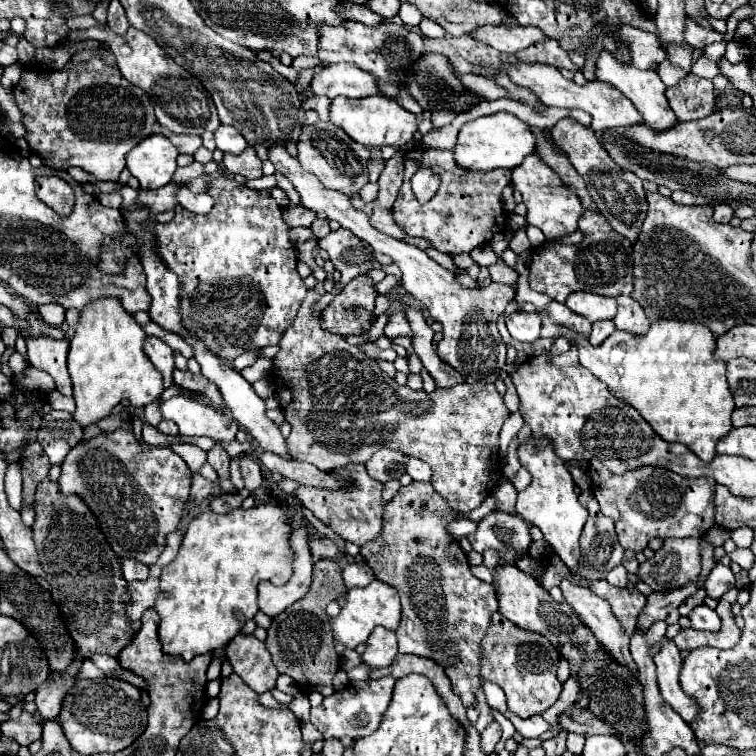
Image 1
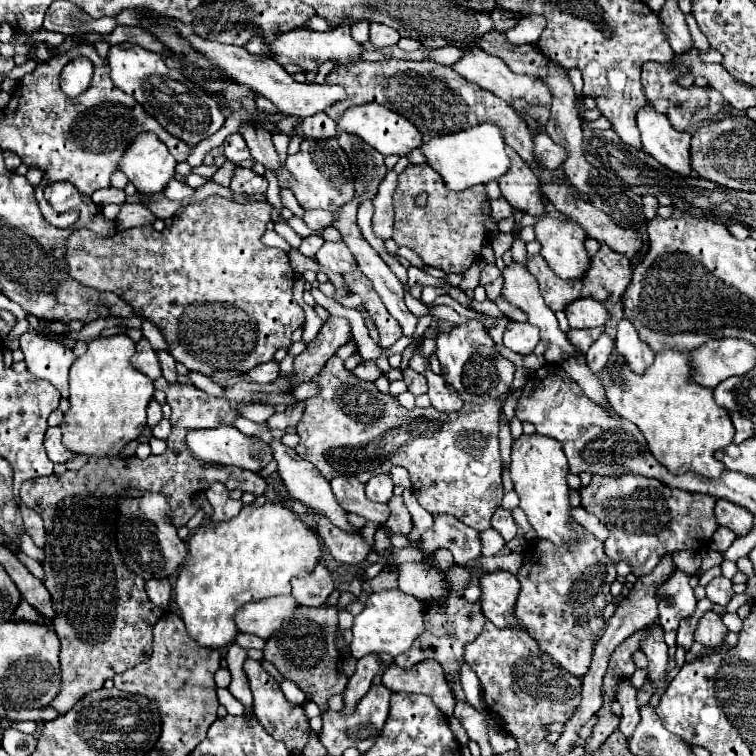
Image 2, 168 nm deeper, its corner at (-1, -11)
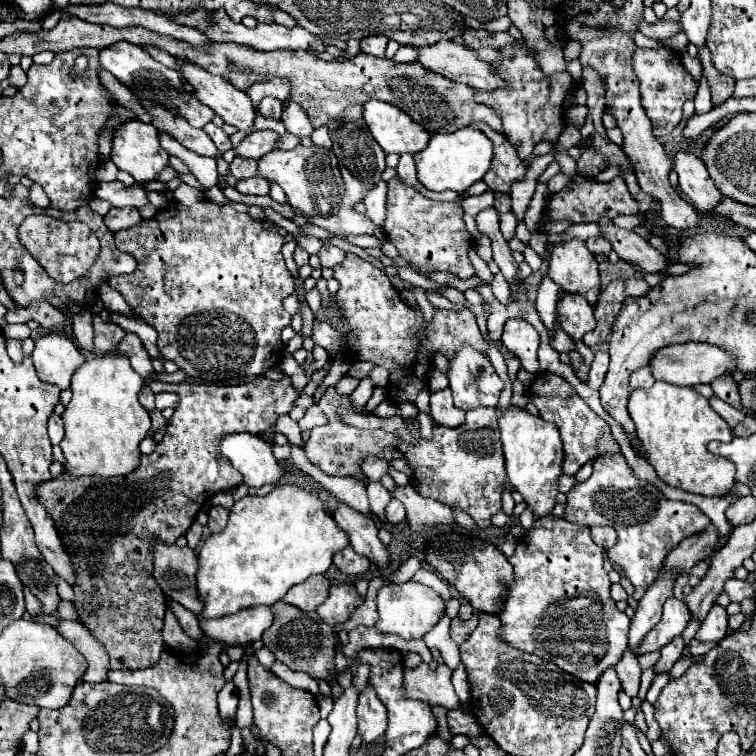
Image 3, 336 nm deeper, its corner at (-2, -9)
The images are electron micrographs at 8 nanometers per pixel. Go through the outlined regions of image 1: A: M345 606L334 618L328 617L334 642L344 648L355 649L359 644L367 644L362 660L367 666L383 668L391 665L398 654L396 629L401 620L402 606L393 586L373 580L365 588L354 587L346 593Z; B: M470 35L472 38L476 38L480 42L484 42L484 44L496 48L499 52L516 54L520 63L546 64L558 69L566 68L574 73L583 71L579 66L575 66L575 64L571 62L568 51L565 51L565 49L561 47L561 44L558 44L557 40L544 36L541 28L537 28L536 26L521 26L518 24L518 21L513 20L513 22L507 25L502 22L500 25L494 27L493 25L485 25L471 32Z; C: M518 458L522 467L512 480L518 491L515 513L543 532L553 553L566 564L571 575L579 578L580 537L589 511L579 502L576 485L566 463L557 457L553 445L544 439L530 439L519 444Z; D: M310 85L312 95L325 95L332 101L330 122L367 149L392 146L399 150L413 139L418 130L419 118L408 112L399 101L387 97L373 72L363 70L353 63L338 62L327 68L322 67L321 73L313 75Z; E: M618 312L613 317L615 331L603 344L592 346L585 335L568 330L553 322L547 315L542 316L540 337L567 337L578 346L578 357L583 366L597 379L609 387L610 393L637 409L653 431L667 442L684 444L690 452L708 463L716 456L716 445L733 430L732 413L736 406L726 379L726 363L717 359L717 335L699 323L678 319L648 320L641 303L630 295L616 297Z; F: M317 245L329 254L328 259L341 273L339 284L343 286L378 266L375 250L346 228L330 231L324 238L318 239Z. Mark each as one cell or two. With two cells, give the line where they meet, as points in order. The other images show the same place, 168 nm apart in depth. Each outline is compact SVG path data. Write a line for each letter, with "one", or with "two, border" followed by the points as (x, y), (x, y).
A: two, border (395, 631), (384, 626), (377, 626), (368, 635), (366, 642)
B: two, border (547, 37), (531, 44), (515, 53)
C: two, border (522, 467), (531, 475), (531, 481), (518, 492)
D: two, border (384, 95), (368, 95), (366, 97), (353, 98), (340, 94), (331, 100)
E: two, border (652, 322), (646, 331), (639, 334), (616, 329)
F: one

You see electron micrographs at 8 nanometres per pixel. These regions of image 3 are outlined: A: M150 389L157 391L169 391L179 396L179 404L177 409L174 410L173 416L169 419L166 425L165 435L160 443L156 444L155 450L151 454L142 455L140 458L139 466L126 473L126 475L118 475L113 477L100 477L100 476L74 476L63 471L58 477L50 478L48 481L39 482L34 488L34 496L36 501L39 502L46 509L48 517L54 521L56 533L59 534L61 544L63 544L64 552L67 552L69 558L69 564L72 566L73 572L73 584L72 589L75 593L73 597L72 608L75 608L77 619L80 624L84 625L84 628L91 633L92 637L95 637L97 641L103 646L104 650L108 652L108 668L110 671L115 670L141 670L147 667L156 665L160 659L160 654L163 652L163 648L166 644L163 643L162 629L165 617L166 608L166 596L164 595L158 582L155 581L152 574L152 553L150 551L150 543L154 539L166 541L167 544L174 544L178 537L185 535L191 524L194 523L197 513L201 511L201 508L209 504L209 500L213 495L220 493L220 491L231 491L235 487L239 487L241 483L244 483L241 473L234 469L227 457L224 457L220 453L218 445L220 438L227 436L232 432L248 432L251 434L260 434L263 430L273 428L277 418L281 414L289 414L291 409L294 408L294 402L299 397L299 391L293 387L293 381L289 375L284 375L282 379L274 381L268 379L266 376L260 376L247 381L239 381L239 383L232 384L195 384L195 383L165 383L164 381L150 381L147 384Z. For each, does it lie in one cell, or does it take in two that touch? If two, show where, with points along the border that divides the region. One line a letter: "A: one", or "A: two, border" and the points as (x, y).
A: one

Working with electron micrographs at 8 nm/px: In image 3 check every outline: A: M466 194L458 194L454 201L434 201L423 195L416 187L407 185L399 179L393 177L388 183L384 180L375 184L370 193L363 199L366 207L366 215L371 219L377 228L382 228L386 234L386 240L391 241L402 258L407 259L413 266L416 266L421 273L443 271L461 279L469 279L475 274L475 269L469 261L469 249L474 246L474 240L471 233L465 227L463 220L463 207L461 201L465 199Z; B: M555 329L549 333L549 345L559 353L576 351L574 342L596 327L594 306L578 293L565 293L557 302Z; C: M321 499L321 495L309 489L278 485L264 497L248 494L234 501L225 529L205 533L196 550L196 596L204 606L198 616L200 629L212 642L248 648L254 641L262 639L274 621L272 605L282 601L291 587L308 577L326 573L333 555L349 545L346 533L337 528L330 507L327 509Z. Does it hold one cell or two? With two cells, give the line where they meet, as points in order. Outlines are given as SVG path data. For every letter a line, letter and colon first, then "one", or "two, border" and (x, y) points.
A: two, border (388, 183), (386, 214), (382, 228)
B: two, border (557, 313), (558, 323), (573, 342)
C: two, border (271, 606), (258, 604), (242, 608), (224, 616), (209, 619), (199, 616)

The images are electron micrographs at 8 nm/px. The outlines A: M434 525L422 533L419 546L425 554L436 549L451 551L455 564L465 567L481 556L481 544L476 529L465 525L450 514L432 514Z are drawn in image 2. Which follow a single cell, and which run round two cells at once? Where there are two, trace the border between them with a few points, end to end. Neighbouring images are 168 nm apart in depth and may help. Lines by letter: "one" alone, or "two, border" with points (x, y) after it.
A: one

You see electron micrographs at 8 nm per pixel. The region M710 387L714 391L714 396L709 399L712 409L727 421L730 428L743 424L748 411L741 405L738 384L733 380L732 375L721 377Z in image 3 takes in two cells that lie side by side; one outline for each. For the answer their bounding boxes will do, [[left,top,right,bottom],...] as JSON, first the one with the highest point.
[[710,375,748,414],[709,396,746,428]]

